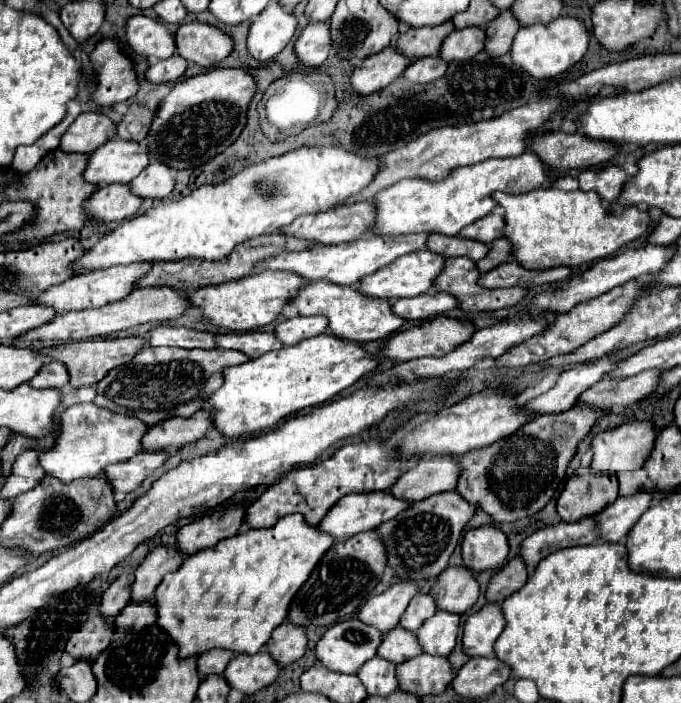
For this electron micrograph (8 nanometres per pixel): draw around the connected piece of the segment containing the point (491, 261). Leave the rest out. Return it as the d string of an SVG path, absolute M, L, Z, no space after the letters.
M505 238L495 240L495 242L491 244L489 254L487 254L483 260L477 262L477 268L479 268L483 274L489 272L489 270L493 270L493 268L497 268L499 264L511 260L511 258L509 258L509 250L513 250L513 246L509 246L509 242L505 242Z

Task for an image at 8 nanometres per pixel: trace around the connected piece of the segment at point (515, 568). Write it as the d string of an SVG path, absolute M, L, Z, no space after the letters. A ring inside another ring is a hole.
M521 558L509 560L493 578L487 590L487 602L497 604L499 598L505 600L515 590L519 590L527 582L527 568L521 562Z

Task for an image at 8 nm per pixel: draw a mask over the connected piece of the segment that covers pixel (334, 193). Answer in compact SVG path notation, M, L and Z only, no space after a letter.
M329 144L329 146L301 146L297 150L285 152L275 158L267 158L265 162L253 164L239 174L227 178L219 184L203 184L197 190L193 190L189 196L177 200L177 202L165 202L159 206L149 208L145 214L135 216L127 220L117 230L109 232L101 242L97 242L93 248L89 248L81 260L75 262L75 266L85 270L97 270L97 268L109 268L117 264L133 264L143 260L183 260L183 258L203 258L203 260L217 260L225 258L233 250L233 246L261 236L261 234L273 234L279 232L281 226L289 226L295 218L303 214L319 214L325 210L331 210L333 206L345 204L349 196L361 194L373 182L375 174L379 172L379 158L367 158L353 154L345 150L343 146Z

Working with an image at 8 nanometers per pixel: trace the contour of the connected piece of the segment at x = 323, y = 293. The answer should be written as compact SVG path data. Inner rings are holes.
M325 280L305 284L303 290L299 290L299 294L293 298L293 304L299 308L301 316L315 316L315 314L327 316L329 330L337 338L351 340L351 342L385 340L407 322L405 318L393 314L391 302L387 298L371 298L351 286L335 286L333 282L325 282Z

